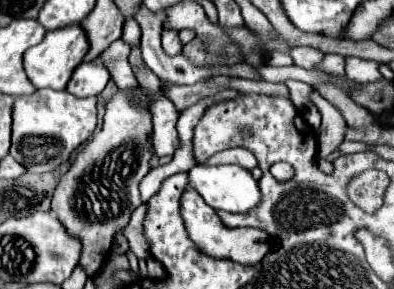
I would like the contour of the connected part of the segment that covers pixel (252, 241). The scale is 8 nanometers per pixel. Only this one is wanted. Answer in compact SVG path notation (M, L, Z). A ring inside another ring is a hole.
M187 185L187 189L183 191L181 197L181 217L185 221L185 229L189 239L195 243L195 247L215 259L231 259L231 261L241 261L241 265L255 265L259 263L267 253L269 253L269 235L263 233L261 229L253 229L253 227L245 227L245 229L229 229L225 225L221 225L221 219L217 217L217 213L203 201L203 197L191 187Z

